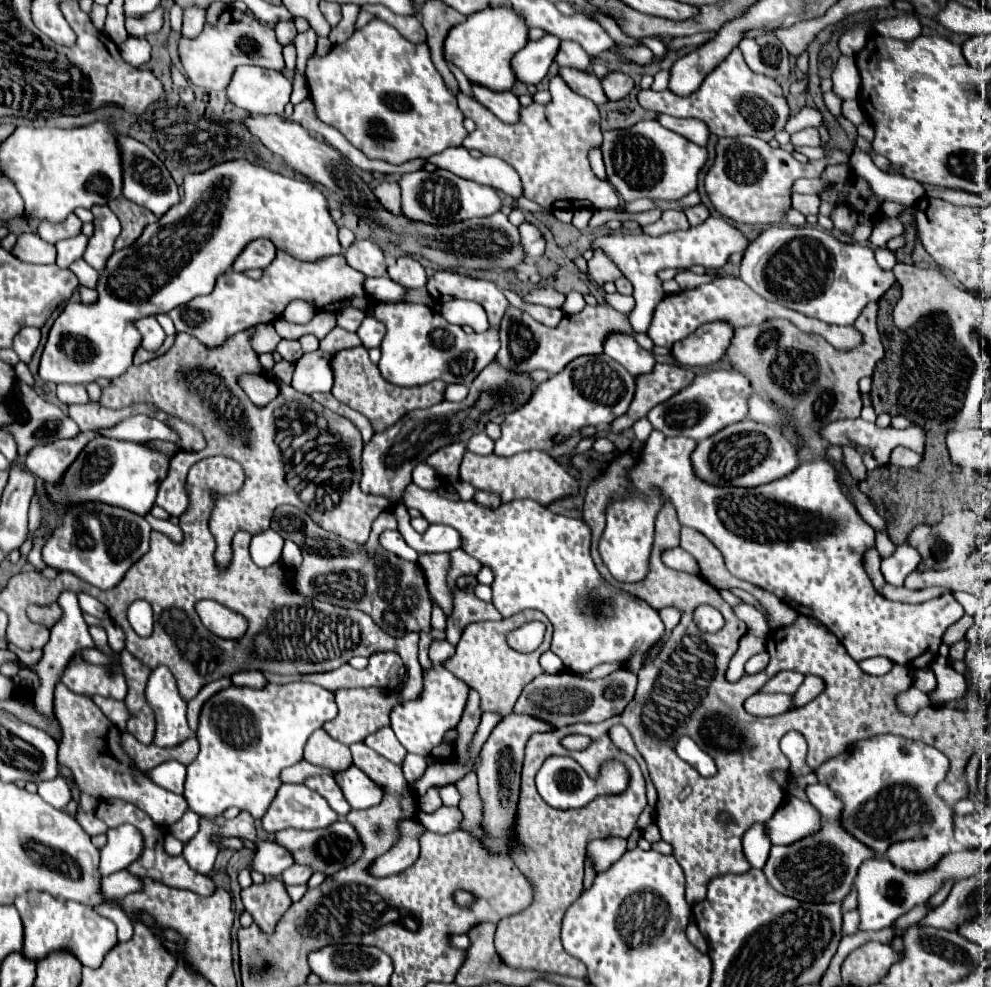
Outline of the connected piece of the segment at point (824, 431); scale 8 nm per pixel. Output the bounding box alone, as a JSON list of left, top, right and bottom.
[820,419,926,465]

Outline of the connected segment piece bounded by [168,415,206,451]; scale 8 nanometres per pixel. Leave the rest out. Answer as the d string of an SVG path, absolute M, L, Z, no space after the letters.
M172 415L168 417L168 425L180 433L182 449L186 449L186 451L198 451L198 449L202 449L206 445L202 431L196 429L194 425L190 425L190 423L182 421L182 419L176 419Z

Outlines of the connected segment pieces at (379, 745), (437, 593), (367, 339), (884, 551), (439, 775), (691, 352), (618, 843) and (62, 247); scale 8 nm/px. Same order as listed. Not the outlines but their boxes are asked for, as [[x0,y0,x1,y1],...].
[[365,727,406,765],[418,553,452,617],[356,317,386,349],[876,533,894,557],[408,763,468,797],[672,321,734,367],[586,839,626,873],[56,235,88,269]]

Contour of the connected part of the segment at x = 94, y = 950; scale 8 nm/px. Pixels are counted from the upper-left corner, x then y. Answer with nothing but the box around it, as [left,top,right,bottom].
[14,891,118,969]

